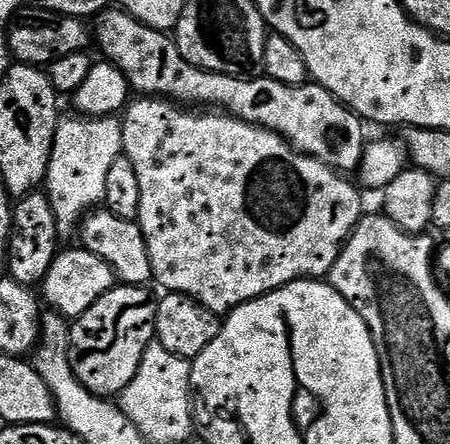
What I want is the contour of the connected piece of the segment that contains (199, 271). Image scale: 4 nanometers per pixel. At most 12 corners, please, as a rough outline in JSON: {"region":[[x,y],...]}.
{"region":[[121,119],[154,282],[225,316],[322,280],[363,191],[279,134]]}

